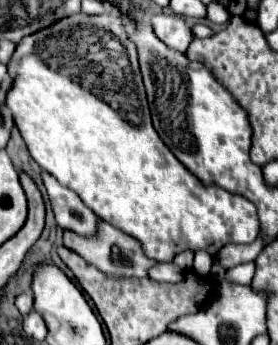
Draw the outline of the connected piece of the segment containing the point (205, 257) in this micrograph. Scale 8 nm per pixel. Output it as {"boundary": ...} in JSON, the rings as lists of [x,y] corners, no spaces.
{"boundary":[[[196,251],[192,271],[194,271],[198,277],[206,277],[206,275],[210,273],[210,267],[212,267],[212,257],[210,257],[206,251]]]}

